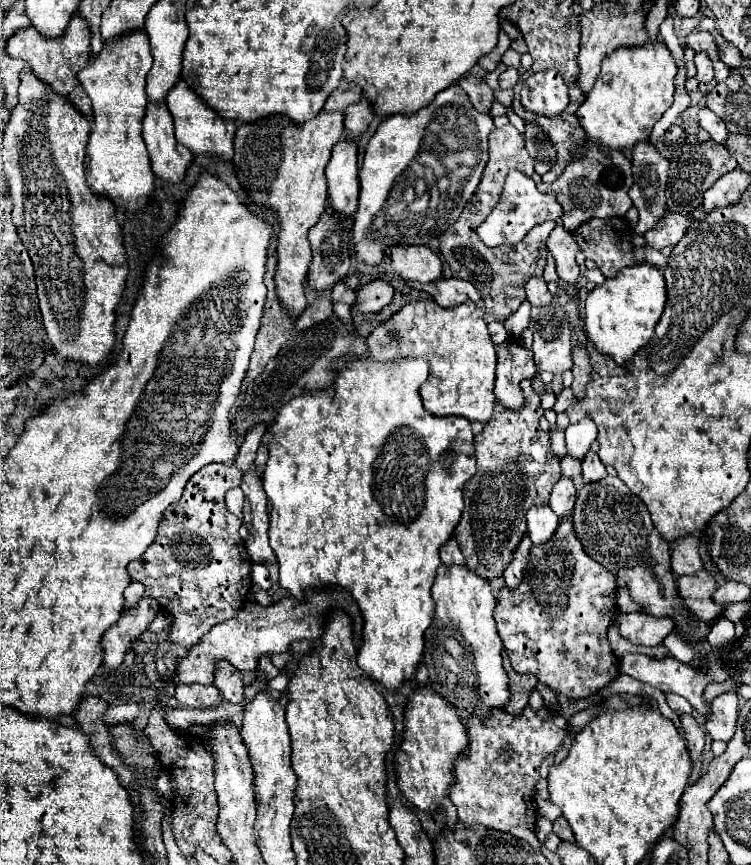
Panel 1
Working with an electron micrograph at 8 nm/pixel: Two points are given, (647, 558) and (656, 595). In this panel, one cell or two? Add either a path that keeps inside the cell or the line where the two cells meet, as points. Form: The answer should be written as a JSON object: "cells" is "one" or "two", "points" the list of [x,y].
{"cells":"one","points":[[648,577]]}

